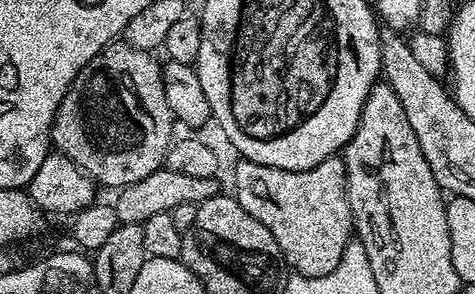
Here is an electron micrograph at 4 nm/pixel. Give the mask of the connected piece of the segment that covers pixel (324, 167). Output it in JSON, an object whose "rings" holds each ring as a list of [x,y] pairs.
{"rings":[[[343,156],[327,157],[318,167],[306,171],[286,171],[246,160],[239,164],[236,201],[274,235],[289,270],[307,277],[330,275],[354,237]]]}

